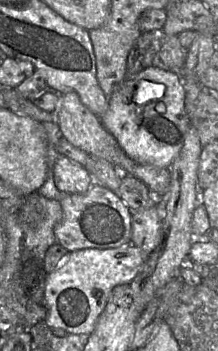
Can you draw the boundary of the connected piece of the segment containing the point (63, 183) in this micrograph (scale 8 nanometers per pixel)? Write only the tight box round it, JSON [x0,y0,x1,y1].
[53,156,92,194]

